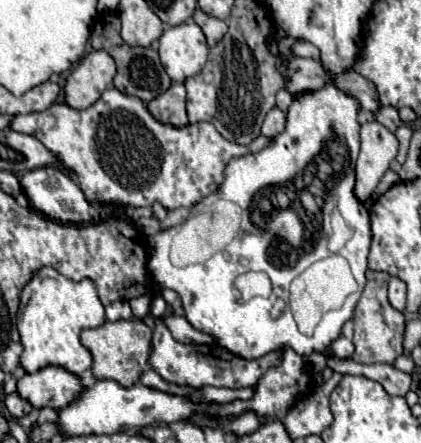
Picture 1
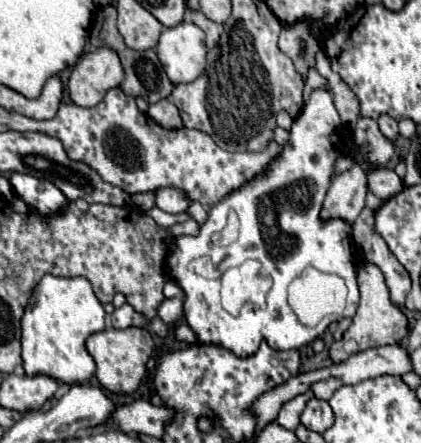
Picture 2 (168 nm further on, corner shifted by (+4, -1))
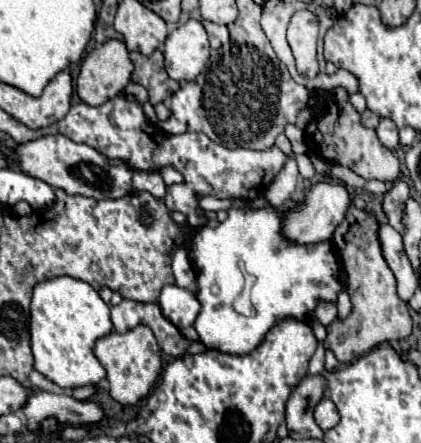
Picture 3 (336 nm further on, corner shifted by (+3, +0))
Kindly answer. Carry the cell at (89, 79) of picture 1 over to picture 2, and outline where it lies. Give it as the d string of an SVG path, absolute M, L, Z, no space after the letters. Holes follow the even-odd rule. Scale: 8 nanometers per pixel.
M100 47L80 57L76 63L68 91L70 99L80 107L94 107L100 103L108 89L114 89L122 83L124 69L120 57L114 49Z

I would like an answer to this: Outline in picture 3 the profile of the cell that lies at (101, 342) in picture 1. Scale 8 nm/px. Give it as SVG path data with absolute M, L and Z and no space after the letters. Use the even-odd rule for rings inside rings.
M137 326L125 334L111 332L103 338L99 338L95 344L95 356L107 370L109 394L119 404L137 404L141 398L145 398L163 368L159 344L153 336L151 328L147 328L147 326Z

